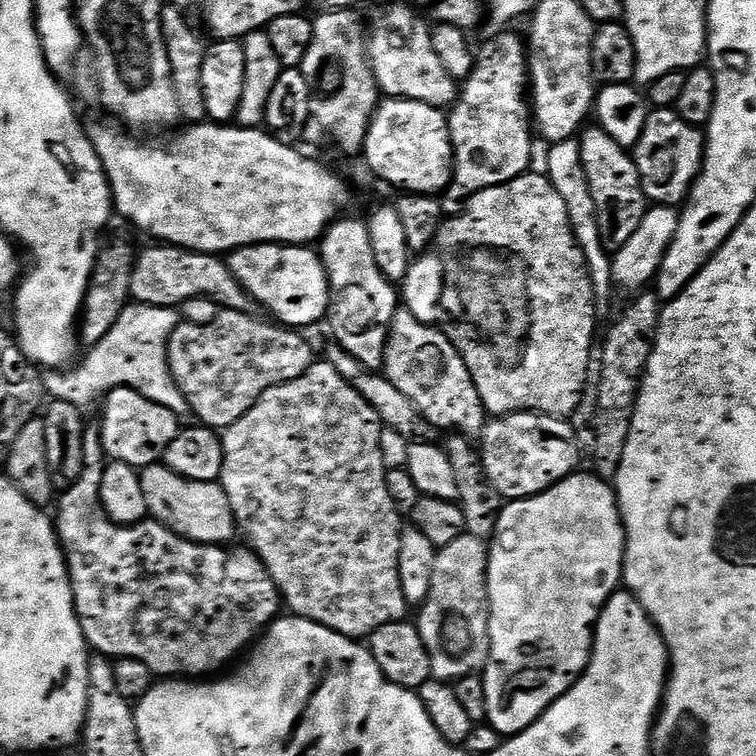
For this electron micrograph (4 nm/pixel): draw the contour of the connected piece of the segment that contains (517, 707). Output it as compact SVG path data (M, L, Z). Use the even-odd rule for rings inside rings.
M577 470L562 482L550 486L542 494L525 500L509 500L498 518L496 533L492 536L488 557L488 621L490 622L490 654L488 663L482 670L486 686L486 710L489 727L501 737L511 738L524 732L554 703L572 688L573 682L588 669L588 659L592 656L592 638L596 630L596 619L604 609L604 604L618 591L624 574L624 551L626 534L620 507L616 501L616 489L609 481L591 471Z

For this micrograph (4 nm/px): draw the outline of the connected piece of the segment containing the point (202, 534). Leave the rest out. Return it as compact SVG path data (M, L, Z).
M163 462L151 464L139 469L142 482L142 494L146 498L148 516L164 527L168 527L174 534L184 539L192 540L196 544L231 545L230 542L238 536L236 515L230 506L230 498L226 498L226 490L219 482L198 482L186 478L182 474L174 474L174 470L167 468Z

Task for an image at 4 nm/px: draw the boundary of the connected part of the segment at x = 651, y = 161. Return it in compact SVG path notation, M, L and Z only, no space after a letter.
M658 108L648 113L648 121L642 130L642 138L634 149L634 159L638 166L638 174L642 178L642 190L649 201L656 206L680 206L687 201L692 183L700 176L700 168L704 165L704 146L706 136L697 125L686 122L672 108Z

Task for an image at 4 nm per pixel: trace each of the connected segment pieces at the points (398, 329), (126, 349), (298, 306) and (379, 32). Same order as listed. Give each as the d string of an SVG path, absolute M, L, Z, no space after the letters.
M403 306L397 307L388 331L388 349L384 355L382 372L390 382L394 382L394 386L398 386L398 390L402 390L402 394L406 394L406 398L410 398L410 402L414 402L414 406L418 406L420 413L438 430L452 428L448 430L455 430L459 435L469 438L478 438L484 431L488 413L470 378L470 370L466 370L466 362L462 362L447 331L431 324L420 324L418 318L414 318L414 314L410 314L408 308Z
M130 302L112 330L86 352L86 358L76 370L45 369L41 373L45 393L52 400L70 402L84 410L113 389L128 388L166 406L176 415L187 415L190 409L170 374L168 358L170 334L181 322L182 316L177 309Z
M252 244L249 248L237 248L226 260L229 270L238 282L256 299L261 309L269 308L281 325L293 330L305 330L311 324L325 319L328 314L328 272L324 261L311 247L289 246L286 244Z
M392 4L384 12L384 17L376 24L376 29L371 29L370 39L367 41L368 58L372 66L372 73L376 76L376 84L385 97L397 100L413 100L429 104L441 110L448 110L457 103L458 81L447 72L442 59L434 50L430 24L424 20L416 20L416 12L404 4Z

